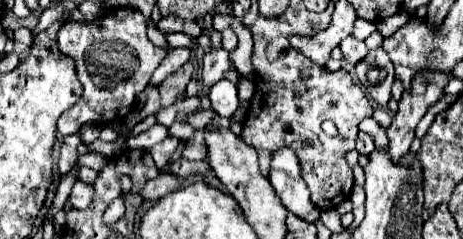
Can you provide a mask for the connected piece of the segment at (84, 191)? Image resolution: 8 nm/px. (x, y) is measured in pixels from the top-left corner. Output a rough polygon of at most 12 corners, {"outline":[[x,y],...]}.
{"outline":[[76,183],[70,193],[70,203],[76,209],[90,205],[92,185]]}

